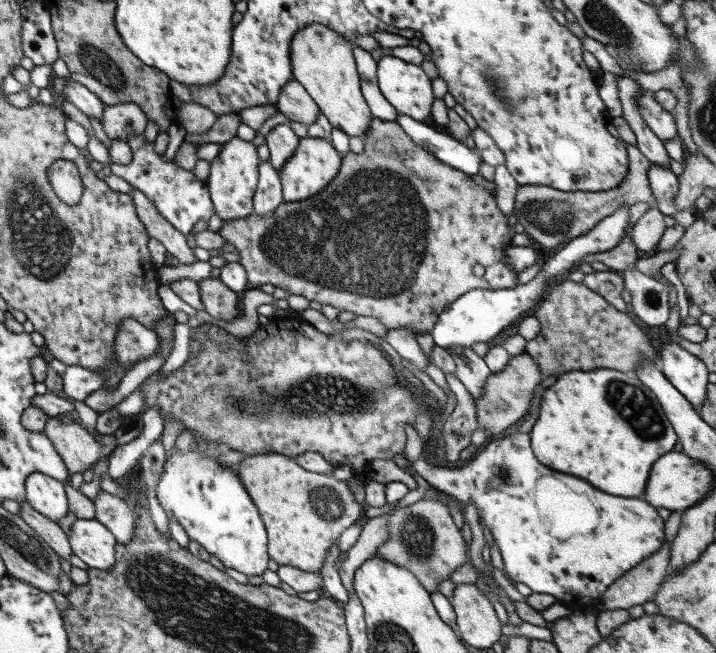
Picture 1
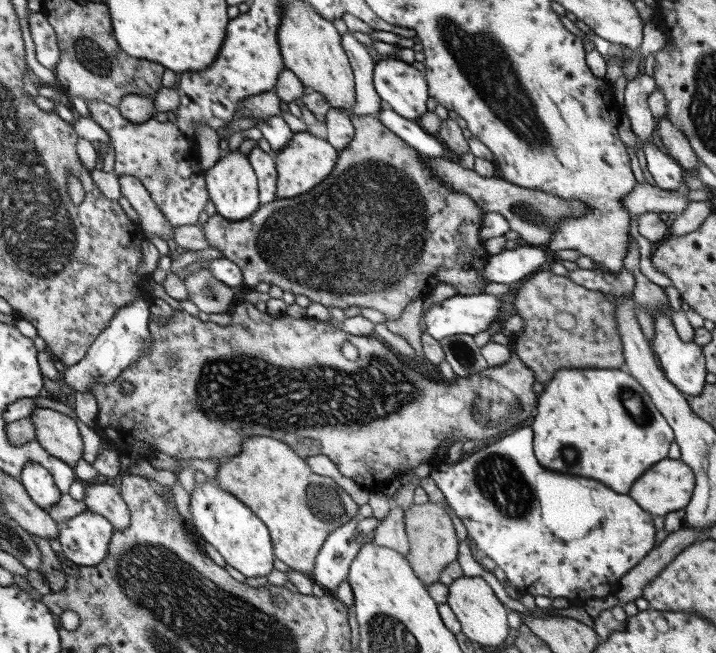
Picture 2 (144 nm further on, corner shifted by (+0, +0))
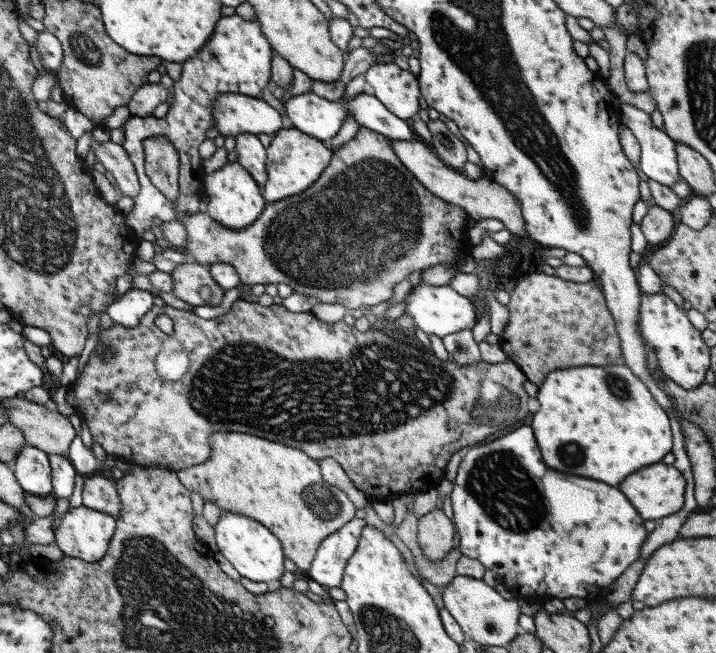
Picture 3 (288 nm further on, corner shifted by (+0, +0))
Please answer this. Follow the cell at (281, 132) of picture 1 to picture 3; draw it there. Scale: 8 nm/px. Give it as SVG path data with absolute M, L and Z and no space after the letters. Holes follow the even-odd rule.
M219 94L219 102L213 106L213 120L223 138L229 134L267 134L273 138L285 128L283 118L265 100L243 94Z

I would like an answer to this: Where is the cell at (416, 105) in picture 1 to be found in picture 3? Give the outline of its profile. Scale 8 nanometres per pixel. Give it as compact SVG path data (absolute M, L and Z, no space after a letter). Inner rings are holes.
M391 62L375 64L363 74L363 80L367 84L367 92L399 120L411 122L411 118L419 114L423 98L417 76L409 70L401 70Z

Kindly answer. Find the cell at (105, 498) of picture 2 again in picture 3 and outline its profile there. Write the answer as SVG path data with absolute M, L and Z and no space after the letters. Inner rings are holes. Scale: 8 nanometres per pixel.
M87 476L83 482L81 498L83 498L81 506L87 506L89 510L109 514L115 520L121 516L123 506L121 506L115 482L109 482L101 476Z

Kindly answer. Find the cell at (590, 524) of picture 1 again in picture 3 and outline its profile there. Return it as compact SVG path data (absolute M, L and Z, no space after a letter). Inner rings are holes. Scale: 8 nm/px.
M521 426L521 428L513 430L511 434L505 434L505 436L497 438L489 444L483 444L483 446L477 446L477 448L471 446L469 452L461 458L449 500L451 500L451 508L453 508L453 524L455 524L455 530L459 534L459 552L467 558L477 560L481 566L493 570L499 576L499 580L511 590L511 594L515 598L519 596L519 598L535 602L535 604L539 604L547 598L557 598L557 600L577 598L581 602L587 602L591 598L591 594L597 594L605 588L613 588L615 580L625 572L625 568L631 566L631 562L637 562L639 548L641 548L643 540L647 538L647 530L643 528L643 520L639 518L635 508L627 502L627 498L617 488L611 488L607 484L601 484L601 482L595 482L595 480L585 480L585 478L579 478L579 476L567 476L567 474L561 474L561 472L547 468L541 462L539 450L537 450L535 440L533 440L531 426Z

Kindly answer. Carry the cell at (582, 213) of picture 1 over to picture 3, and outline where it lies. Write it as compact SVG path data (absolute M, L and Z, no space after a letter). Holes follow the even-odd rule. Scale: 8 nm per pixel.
M421 140L415 142L393 142L393 150L397 154L397 158L401 160L401 164L409 170L409 174L413 174L413 178L427 190L433 192L435 196L443 198L445 202L451 204L459 204L469 216L471 220L481 220L481 218L497 218L505 230L509 230L513 236L517 238L527 238L527 230L525 230L525 222L521 216L521 202L513 192L507 192L503 186L499 186L497 182L479 176L477 180L469 180L461 170L449 168L443 160L437 158L437 154Z

